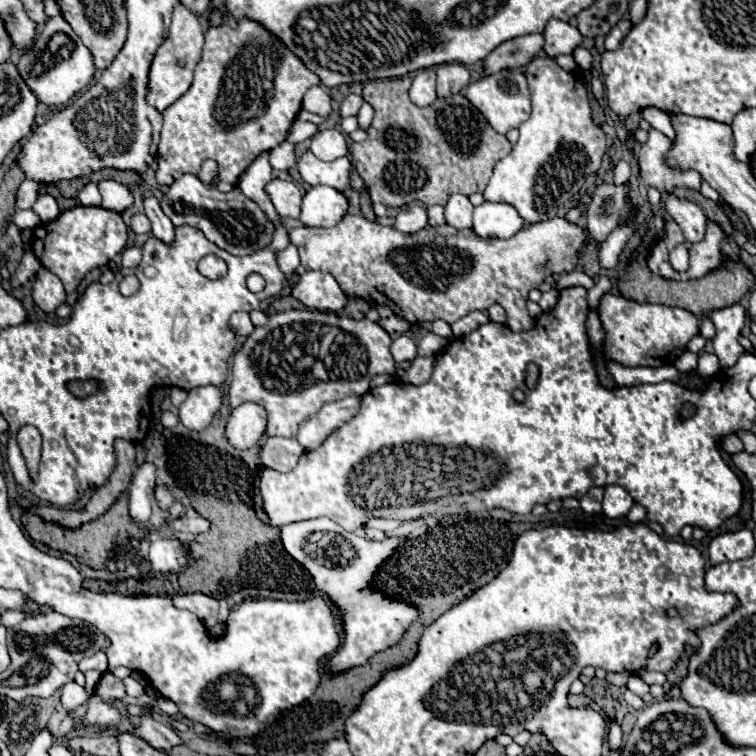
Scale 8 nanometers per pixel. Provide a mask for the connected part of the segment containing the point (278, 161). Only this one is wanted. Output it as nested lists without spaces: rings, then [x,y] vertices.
[[[282,142],[270,154],[270,164],[276,170],[288,170],[294,162],[296,162],[296,158],[294,158],[294,144],[290,144],[290,142]]]

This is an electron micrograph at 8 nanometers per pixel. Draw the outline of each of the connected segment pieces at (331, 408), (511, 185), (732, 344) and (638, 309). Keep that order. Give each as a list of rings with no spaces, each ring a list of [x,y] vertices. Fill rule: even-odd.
[[[348,396],[344,400],[322,406],[322,410],[316,416],[312,416],[306,424],[300,426],[298,432],[300,446],[304,450],[316,450],[316,446],[320,446],[328,438],[328,434],[332,434],[358,414],[360,402],[362,396]]]
[[[538,56],[526,66],[532,94],[532,114],[520,124],[520,138],[512,152],[496,162],[494,174],[484,190],[486,202],[504,202],[516,208],[526,224],[544,222],[574,198],[588,176],[596,174],[606,152],[606,136],[592,122],[592,110],[584,84],[564,72],[554,58]]]
[[[734,304],[722,310],[714,310],[710,312],[710,320],[716,326],[716,336],[712,338],[712,344],[714,344],[714,354],[720,360],[720,366],[722,368],[734,366],[740,354],[744,352],[744,348],[738,344],[738,336],[746,322],[744,308],[740,304]]]
[[[606,294],[602,298],[598,314],[606,330],[606,340],[604,340],[606,358],[612,358],[624,366],[672,364],[684,352],[688,340],[698,334],[698,324],[700,324],[700,320],[694,318],[688,310],[650,302],[640,304],[630,298],[618,298],[612,294]],[[660,328],[662,328],[662,338],[660,338]]]

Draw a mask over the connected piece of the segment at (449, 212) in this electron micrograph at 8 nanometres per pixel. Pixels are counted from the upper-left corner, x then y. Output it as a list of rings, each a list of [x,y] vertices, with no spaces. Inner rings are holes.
[[[452,194],[452,198],[444,206],[446,224],[450,224],[450,226],[454,226],[458,230],[470,228],[472,226],[472,210],[474,210],[474,206],[470,204],[470,200],[466,196]]]

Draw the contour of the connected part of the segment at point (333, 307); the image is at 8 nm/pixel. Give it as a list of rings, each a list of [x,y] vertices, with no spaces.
[[[304,272],[292,288],[292,296],[314,310],[338,312],[348,304],[346,294],[328,272]]]

